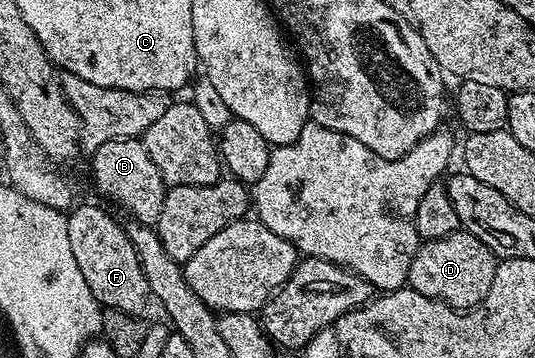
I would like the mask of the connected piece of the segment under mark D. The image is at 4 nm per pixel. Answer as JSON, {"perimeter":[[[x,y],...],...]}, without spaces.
{"perimeter":[[[462,229],[455,231],[455,237],[428,239],[429,251],[420,246],[413,257],[413,269],[409,269],[407,278],[409,286],[430,299],[437,299],[448,307],[466,313],[478,308],[486,300],[489,289],[493,285],[493,277],[497,260],[495,254],[477,237],[473,237]]]}

